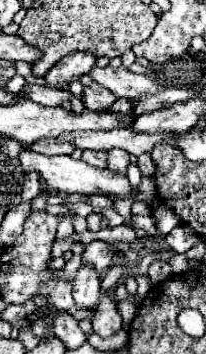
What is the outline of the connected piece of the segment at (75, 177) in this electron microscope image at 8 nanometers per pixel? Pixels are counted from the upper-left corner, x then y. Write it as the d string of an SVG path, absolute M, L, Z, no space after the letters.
M23 149L19 153L19 163L23 167L25 173L29 171L37 171L39 177L43 179L43 183L59 193L81 193L81 195L95 195L95 193L101 193L101 195L109 195L115 199L115 211L119 215L123 215L125 219L125 225L131 223L131 205L135 203L135 199L131 197L131 185L127 181L127 177L117 177L113 175L109 169L97 169L89 163L85 163L83 159L75 161L73 157L69 155L55 155L55 157L47 157L47 155L41 155L41 153L35 153L31 149Z

